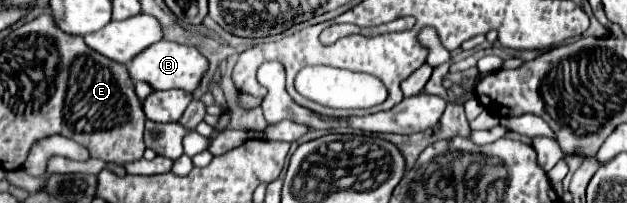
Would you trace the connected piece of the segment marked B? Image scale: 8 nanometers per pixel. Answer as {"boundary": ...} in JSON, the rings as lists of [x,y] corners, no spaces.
{"boundary":[[[155,42],[155,46],[149,46],[147,50],[139,52],[129,64],[127,70],[131,74],[131,80],[135,82],[147,82],[155,90],[169,90],[169,88],[181,88],[187,92],[193,92],[199,86],[199,80],[203,72],[207,70],[207,58],[199,54],[197,48],[177,44],[177,42]]]}

